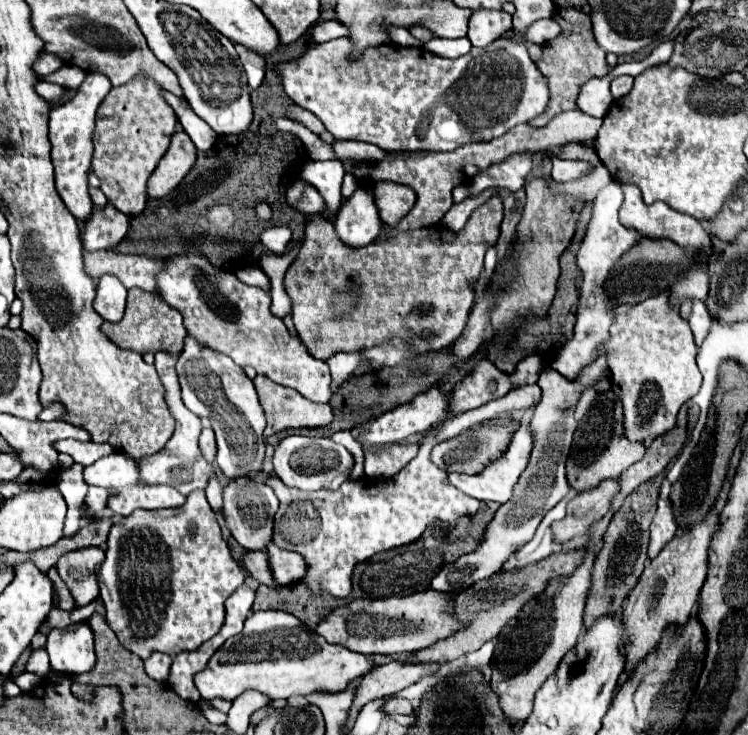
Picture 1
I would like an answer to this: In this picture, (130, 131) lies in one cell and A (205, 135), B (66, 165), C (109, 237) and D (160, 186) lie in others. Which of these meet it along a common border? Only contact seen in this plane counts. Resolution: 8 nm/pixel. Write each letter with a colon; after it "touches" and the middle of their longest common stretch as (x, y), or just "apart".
A: touches (168, 104)
B: touches (95, 127)
C: touches (118, 209)
D: touches (157, 165)

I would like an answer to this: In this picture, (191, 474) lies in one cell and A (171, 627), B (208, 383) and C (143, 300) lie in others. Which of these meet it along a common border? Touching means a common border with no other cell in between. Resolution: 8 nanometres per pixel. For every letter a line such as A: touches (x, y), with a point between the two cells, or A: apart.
A: touches (196, 489)
B: touches (181, 395)
C: touches (167, 352)

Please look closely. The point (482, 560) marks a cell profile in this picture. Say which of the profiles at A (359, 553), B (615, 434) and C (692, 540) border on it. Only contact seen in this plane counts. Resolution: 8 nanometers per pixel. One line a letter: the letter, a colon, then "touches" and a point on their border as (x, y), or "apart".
A: touches (541, 392)
B: touches (568, 454)
C: apart

